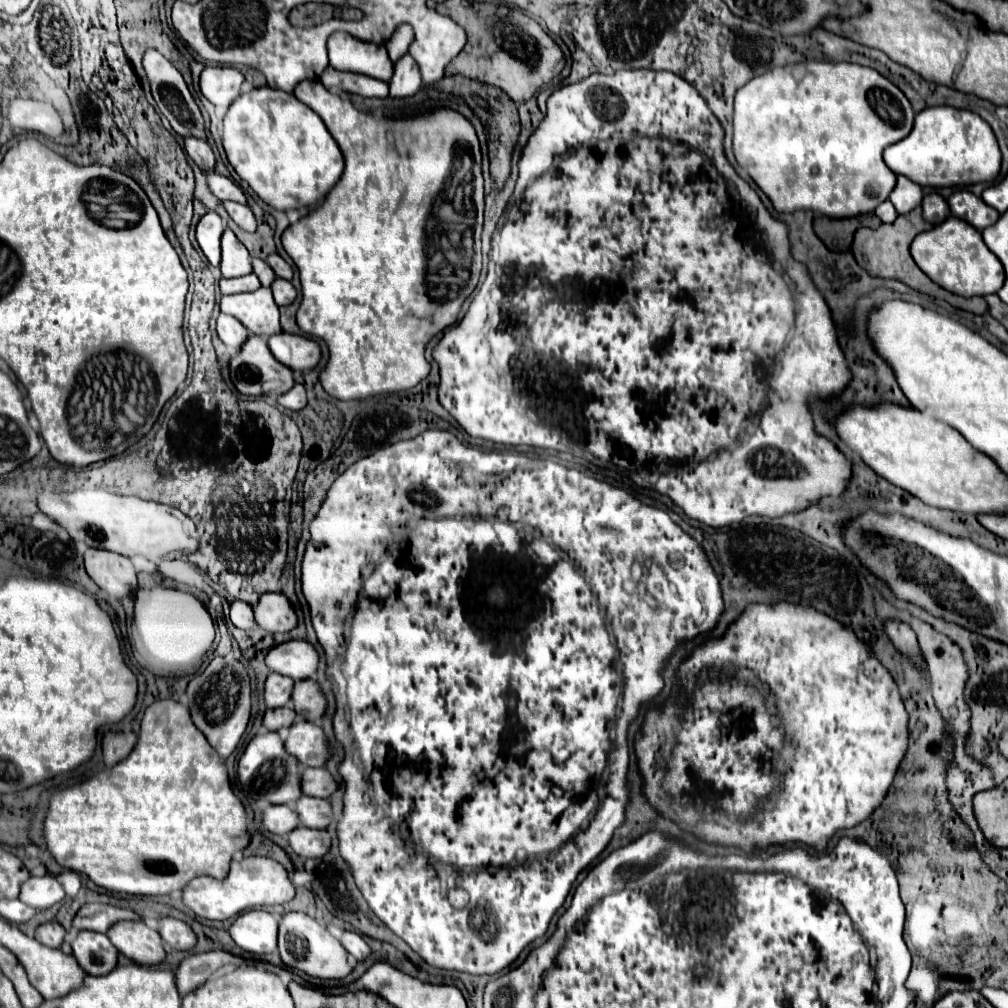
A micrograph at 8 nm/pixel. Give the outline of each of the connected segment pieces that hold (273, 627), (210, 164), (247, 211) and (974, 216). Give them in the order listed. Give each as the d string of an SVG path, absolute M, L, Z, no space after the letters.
M266 592L260 596L256 608L256 622L268 632L290 632L298 624L296 608L282 592Z
M184 138L186 142L186 152L188 156L202 168L202 170L214 170L216 168L216 156L212 152L212 148L198 140L198 138Z
M224 202L226 210L232 220L246 232L254 232L257 228L257 220L251 209L237 202Z
M968 190L954 192L948 198L948 206L950 206L952 216L956 216L960 220L966 220L976 230L984 230L984 228L992 226L1000 218L1000 214L994 208L990 208L988 204L984 204L982 198L974 196Z

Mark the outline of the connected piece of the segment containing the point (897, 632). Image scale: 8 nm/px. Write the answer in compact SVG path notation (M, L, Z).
M888 620L888 622L884 622L884 628L886 628L888 638L896 644L896 648L898 648L900 652L904 652L906 656L914 658L922 668L926 668L926 662L922 660L920 650L918 650L916 634L914 634L914 630L912 630L908 624L904 624L904 622L900 622L900 620L898 620L898 622Z

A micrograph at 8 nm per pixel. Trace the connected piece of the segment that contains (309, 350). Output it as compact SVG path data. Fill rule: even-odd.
M282 332L282 334L270 336L268 346L270 346L270 352L276 356L276 360L286 364L292 370L316 368L316 364L322 358L322 350L318 342L304 336Z

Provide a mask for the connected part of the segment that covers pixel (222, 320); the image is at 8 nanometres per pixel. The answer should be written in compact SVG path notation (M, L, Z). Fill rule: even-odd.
M226 314L218 316L216 332L218 332L220 340L230 348L232 354L236 354L242 348L242 344L248 340L248 336L250 336L250 332L236 318L226 316Z

